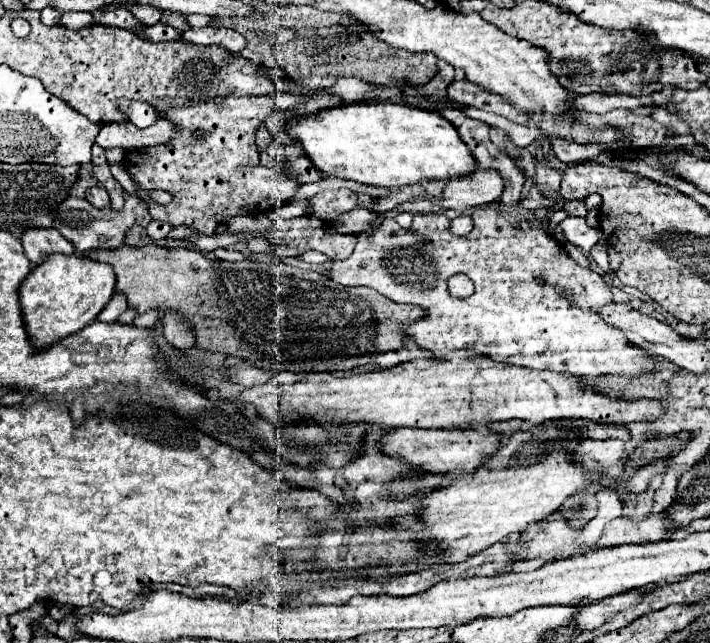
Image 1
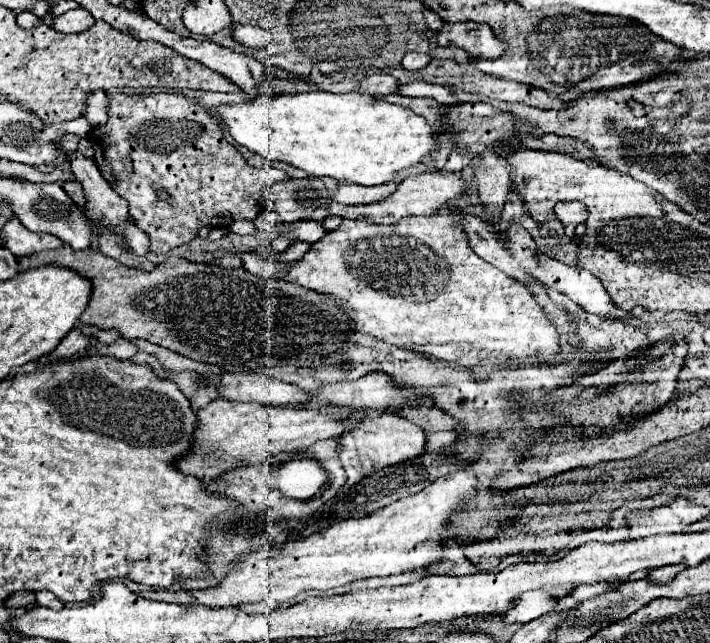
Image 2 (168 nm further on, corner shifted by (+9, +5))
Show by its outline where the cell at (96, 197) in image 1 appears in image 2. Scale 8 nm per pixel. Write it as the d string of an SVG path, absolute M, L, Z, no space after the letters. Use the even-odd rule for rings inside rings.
M71 180L71 182L65 182L63 184L63 190L69 194L69 198L77 204L77 206L85 206L85 202L87 202L87 198L85 198L85 192L83 192L83 186L81 184L77 184L77 180Z

